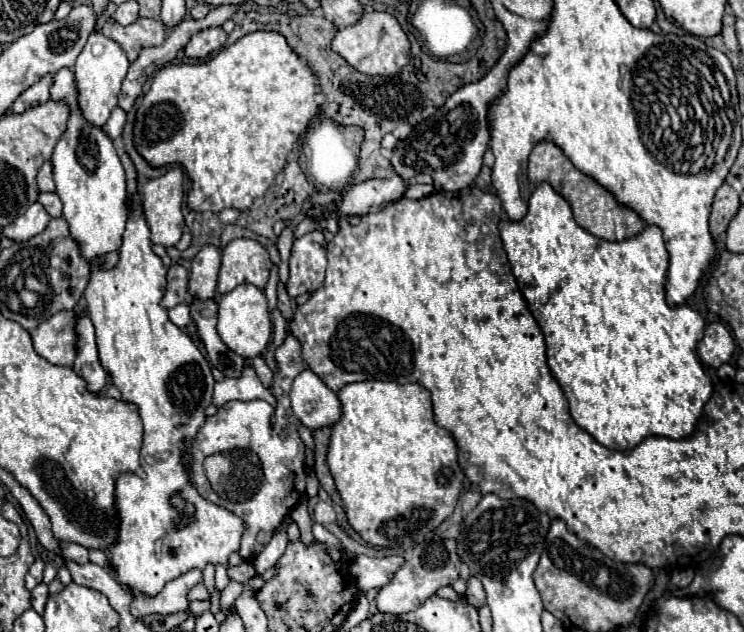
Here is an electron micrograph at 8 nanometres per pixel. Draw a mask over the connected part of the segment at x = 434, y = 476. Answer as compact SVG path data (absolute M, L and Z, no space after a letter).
M373 379L373 381L349 383L337 393L337 397L341 401L341 417L331 427L331 439L329 439L329 449L327 449L327 467L329 467L329 471L331 471L333 479L335 479L335 487L337 487L337 493L341 497L341 501L343 501L349 525L363 537L363 541L367 541L373 547L391 547L395 543L403 543L407 537L417 539L419 533L427 533L427 531L437 529L441 525L441 521L447 519L449 515L453 515L453 511L455 511L459 493L463 489L463 471L461 471L461 467L457 463L455 441L451 439L449 431L443 429L443 427L437 427L437 423L433 419L429 391L425 387L421 387L421 385L417 385L417 383L401 385L401 383L395 383L395 381L377 381L377 379Z

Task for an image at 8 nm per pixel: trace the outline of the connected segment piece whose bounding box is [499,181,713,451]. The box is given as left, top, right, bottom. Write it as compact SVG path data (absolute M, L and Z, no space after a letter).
M547 181L539 183L529 199L529 211L521 221L501 221L499 223L501 229L501 239L503 239L503 249L509 257L511 263L511 271L517 279L517 285L529 305L531 315L535 317L543 337L545 337L545 345L547 345L547 365L553 373L553 377L557 379L557 383L561 385L567 401L569 401L569 413L573 417L573 421L585 429L597 443L605 445L607 449L621 449L621 451L631 451L637 443L641 443L645 437L649 435L661 435L661 437L669 437L669 439L683 439L687 437L701 411L703 405L707 403L707 399L711 397L711 377L705 373L705 367L699 359L697 351L697 341L703 337L703 329L705 329L705 321L703 317L693 311L687 305L677 305L677 307L669 307L665 303L665 275L667 275L667 263L669 263L669 255L661 237L661 229L657 225L645 225L645 229L639 235L633 235L629 239L623 241L605 241L599 239L595 235L591 235L589 231L585 231L583 227L577 225L577 221L573 219L573 211L569 201L559 195Z

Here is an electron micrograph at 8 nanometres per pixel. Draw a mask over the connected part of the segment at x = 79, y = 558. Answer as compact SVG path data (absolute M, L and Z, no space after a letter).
M65 543L63 557L69 561L77 561L77 563L89 563L89 551L77 543Z

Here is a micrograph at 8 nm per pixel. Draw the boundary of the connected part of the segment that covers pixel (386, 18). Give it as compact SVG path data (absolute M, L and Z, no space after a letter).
M367 11L353 27L337 29L333 43L333 51L341 55L351 67L365 75L395 75L409 63L409 39L399 27L397 19L383 11Z

